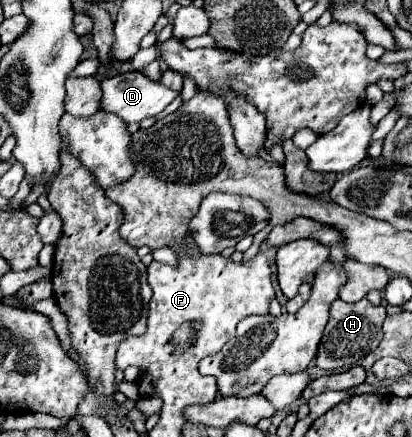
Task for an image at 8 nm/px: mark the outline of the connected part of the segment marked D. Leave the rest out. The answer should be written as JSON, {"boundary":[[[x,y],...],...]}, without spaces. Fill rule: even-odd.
{"boundary":[[[126,72],[126,74],[116,74],[110,78],[102,80],[102,110],[114,112],[120,116],[124,122],[140,122],[144,118],[160,114],[178,94],[164,86],[162,82],[154,82],[142,72]]]}

